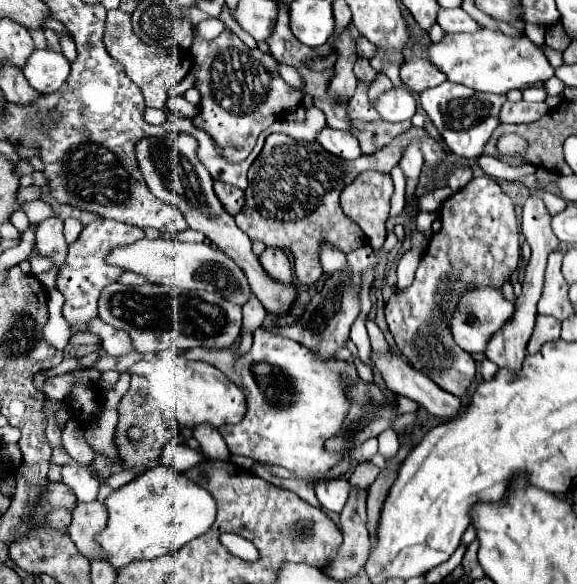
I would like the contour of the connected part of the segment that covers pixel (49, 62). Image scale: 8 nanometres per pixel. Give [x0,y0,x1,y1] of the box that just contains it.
[23,49,69,93]

